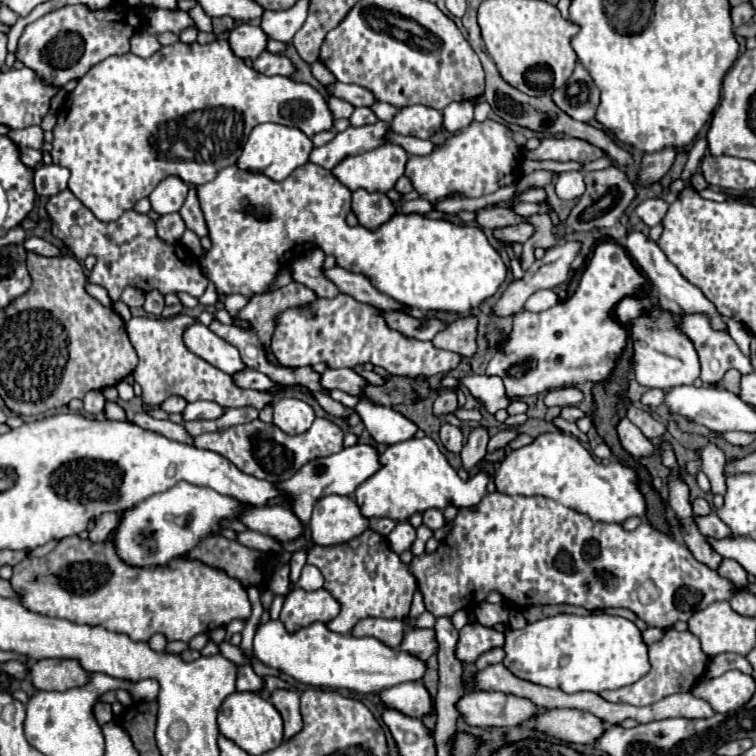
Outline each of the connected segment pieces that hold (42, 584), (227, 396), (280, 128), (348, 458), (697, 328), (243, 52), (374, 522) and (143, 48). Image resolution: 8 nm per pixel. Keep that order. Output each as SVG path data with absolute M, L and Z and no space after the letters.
M115 530L103 542L69 536L49 554L15 564L9 582L23 608L75 624L101 626L115 634L127 634L135 642L147 642L153 634L163 634L167 642L189 642L197 634L225 628L235 618L249 618L251 604L237 580L183 558L165 566L129 566L117 556L113 538Z
M177 314L171 318L141 316L141 318L131 318L125 324L129 340L139 356L139 366L133 372L133 378L143 388L143 394L141 394L143 404L149 408L155 408L169 396L181 396L187 402L213 400L213 402L221 404L223 408L253 406L253 408L261 410L261 408L269 406L273 402L273 394L239 388L229 374L217 370L215 366L211 366L209 362L205 362L203 358L199 358L185 346L183 332L195 322L197 320L191 316Z
M259 124L249 134L249 140L237 160L237 166L241 170L265 174L271 180L285 180L295 168L303 166L309 160L311 150L313 150L311 138L305 136L299 128L283 126L283 124Z
M355 444L351 448L343 448L343 452L331 454L327 458L311 460L311 464L307 464L307 468L303 468L303 472L297 472L291 480L279 482L277 486L283 488L285 492L291 492L291 496L295 496L295 508L291 508L291 510L295 512L297 518L301 518L303 522L309 522L313 504L319 498L329 496L329 494L349 496L355 492L355 488L361 482L365 482L369 476L373 476L379 468L381 468L381 462L379 462L377 448L373 448L371 444Z
M677 310L675 314L683 316L681 328L695 344L701 360L701 380L705 384L719 380L727 368L737 368L741 374L753 372L749 358L741 354L733 338L727 332L715 332L711 324L707 324L707 316L691 316L683 310Z
M241 24L231 30L229 34L229 44L235 56L239 58L251 58L257 60L261 52L267 50L267 34L253 24Z
M371 518L369 520L369 528L381 536L387 536L391 532L391 528L395 528L395 522L393 520L387 520L387 518Z
M137 32L133 38L131 38L131 52L141 56L141 58L149 58L153 56L157 50L161 48L161 44L157 42L157 38L149 32Z

